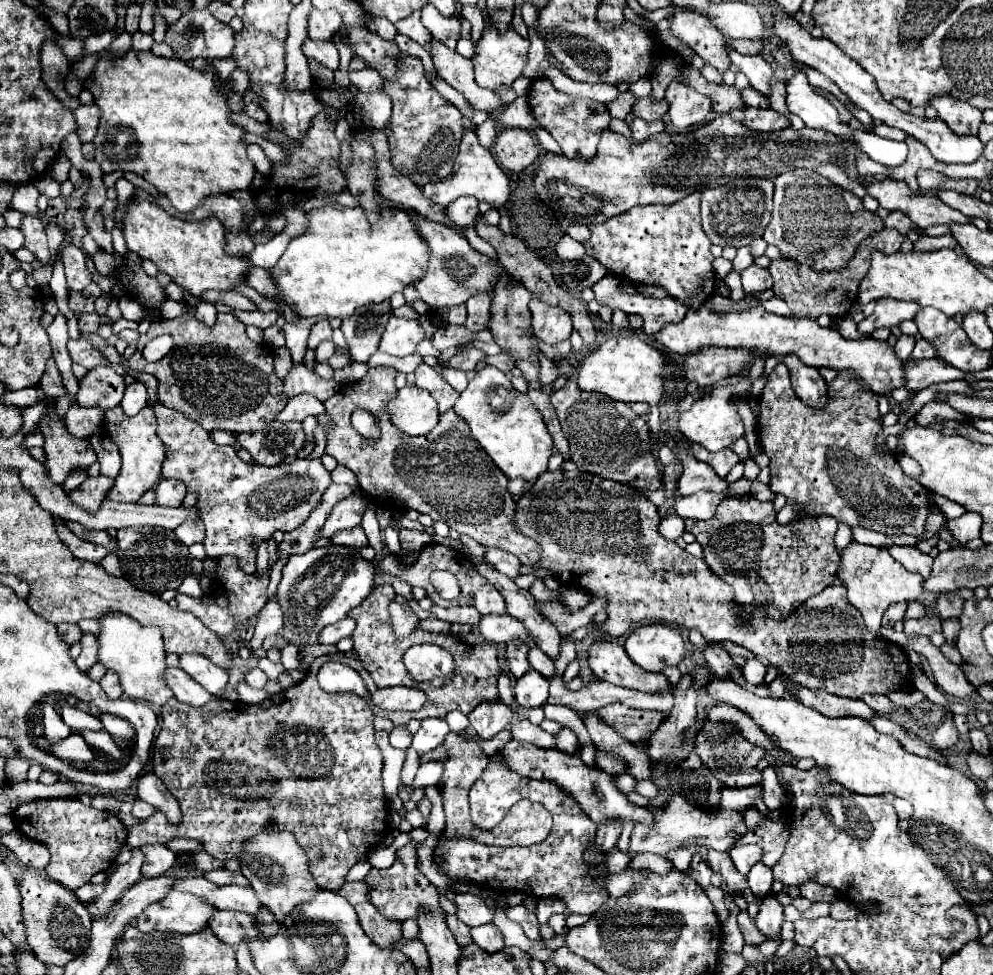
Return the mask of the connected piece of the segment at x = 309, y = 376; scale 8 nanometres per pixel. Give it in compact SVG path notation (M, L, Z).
M305 361L293 363L293 369L285 377L285 395L295 397L299 393L311 393L319 401L327 401L333 393L337 393L339 383L335 379L323 379L315 371L311 371Z

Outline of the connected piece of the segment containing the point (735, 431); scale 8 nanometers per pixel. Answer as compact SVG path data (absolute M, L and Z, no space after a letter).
M717 385L711 391L711 395L695 401L689 411L681 413L681 417L679 417L679 431L683 433L683 437L701 443L705 449L709 449L713 453L721 451L721 449L727 449L737 439L745 437L743 421L741 421L739 413L737 413L737 407L729 401L729 395L731 395L731 391L729 391L727 385Z

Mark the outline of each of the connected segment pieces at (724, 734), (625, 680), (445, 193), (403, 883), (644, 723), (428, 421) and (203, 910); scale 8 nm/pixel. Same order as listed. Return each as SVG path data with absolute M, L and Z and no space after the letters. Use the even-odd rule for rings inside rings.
M703 721L703 727L699 727L701 735L693 739L693 749L701 757L701 761L709 767L709 771L725 783L725 787L747 787L761 783L763 771L759 769L759 761L767 757L767 751L755 749L733 723L711 723Z
M609 639L595 641L589 647L589 667L597 679L619 687L637 689L645 693L671 689L663 673L645 673L643 669L637 669L637 665L629 661L629 655L625 653L623 645L617 641L609 641Z
M465 131L463 143L459 147L459 155L455 159L455 173L447 179L447 181L439 181L433 185L425 185L425 197L439 203L439 205L449 205L455 197L475 197L477 201L485 201L489 203L493 209L501 211L509 199L509 177L505 175L505 171L497 165L495 157L491 155L491 151L487 151L485 147L479 145L477 133L473 131Z
M411 844L397 850L395 863L387 871L369 871L369 875L365 877L365 883L367 883L369 895L371 895L369 901L389 921L403 923L407 919L417 921L417 917L421 913L429 913L429 915L443 915L445 913L439 905L437 887L433 883L429 883L427 877L423 877L421 871L417 869L416 848Z
M609 705L599 709L601 719L613 727L621 737L639 743L647 739L665 719L665 713L661 711L641 711L641 709L631 709L625 705Z
M407 385L397 391L393 405L389 405L393 425L405 435L427 435L439 423L439 407L429 391Z
M173 891L161 905L151 905L137 917L139 931L173 931L173 933L199 933L207 927L217 911L205 897L193 893Z

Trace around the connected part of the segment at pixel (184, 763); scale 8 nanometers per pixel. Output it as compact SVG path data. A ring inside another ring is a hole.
M343 653L323 655L311 665L303 683L271 695L269 699L255 705L213 699L209 705L193 709L189 705L181 705L175 697L167 701L161 707L163 727L155 739L153 773L179 801L179 807L183 809L183 821L179 825L171 825L165 815L157 811L145 823L129 829L127 843L131 847L141 847L147 843L165 845L173 837L199 839L209 855L225 861L237 859L243 853L245 841L269 825L277 831L291 831L309 857L309 871L313 873L313 879L323 889L337 891L345 883L347 871L359 861L359 857L373 851L377 843L383 841L381 823L390 824L391 817L381 783L381 749L375 745L373 737L373 711L361 697L353 693L325 693L319 687L317 671L329 661L341 661L347 665L355 663ZM275 737L279 743L291 743L293 739L295 745L275 745ZM277 755L293 755L291 765L281 761ZM307 755L309 771L293 771L295 767L307 769L301 765L305 763Z

